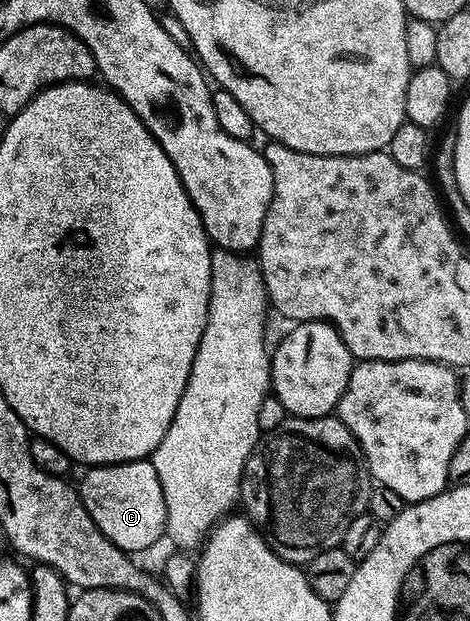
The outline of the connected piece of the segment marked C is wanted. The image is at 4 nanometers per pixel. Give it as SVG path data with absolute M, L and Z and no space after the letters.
M151 460L127 461L117 465L94 465L78 481L78 492L90 519L123 553L137 555L156 545L165 536L166 495L162 495L162 483L158 483L158 471Z

